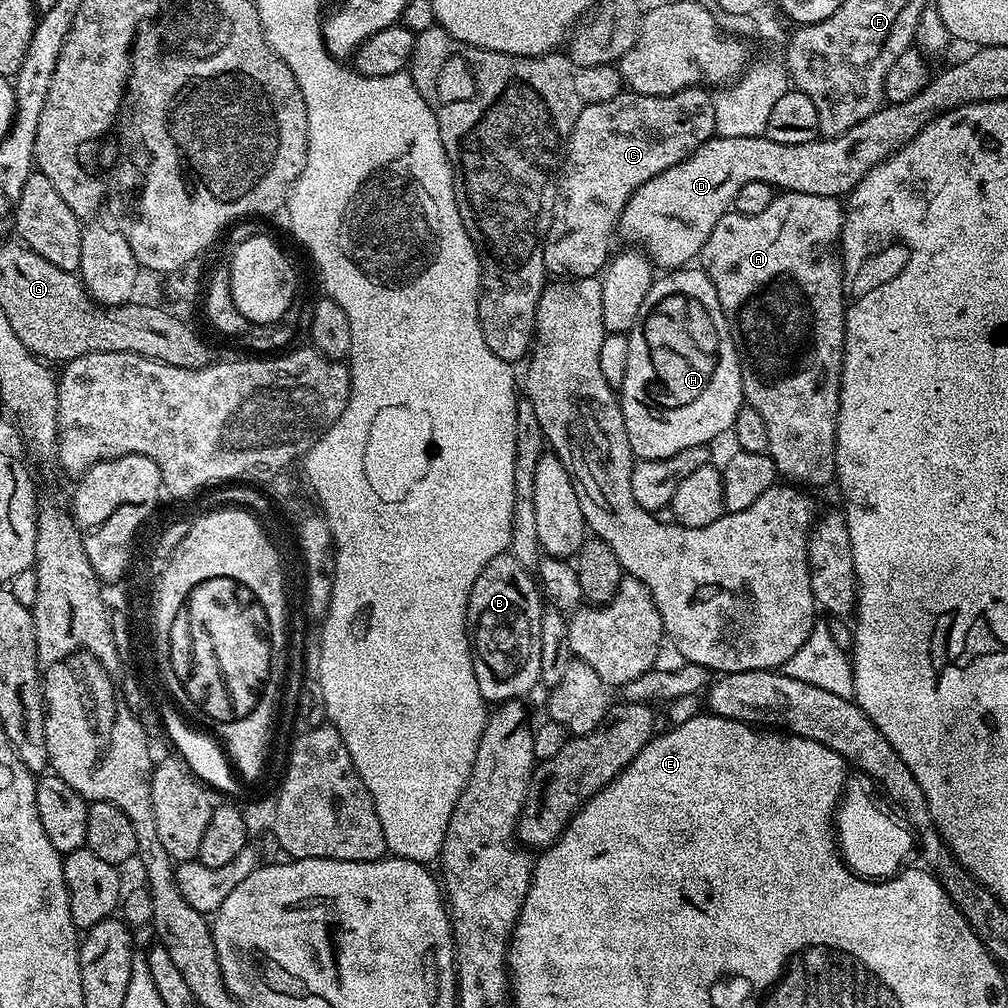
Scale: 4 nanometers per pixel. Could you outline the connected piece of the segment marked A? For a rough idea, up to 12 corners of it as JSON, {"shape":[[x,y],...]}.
{"shape":[[781,191],[698,257],[777,473],[831,485],[845,205]]}

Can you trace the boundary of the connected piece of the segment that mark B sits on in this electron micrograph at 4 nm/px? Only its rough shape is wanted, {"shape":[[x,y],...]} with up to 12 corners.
{"shape":[[511,551],[468,599],[474,678],[485,701],[541,683],[537,577]]}

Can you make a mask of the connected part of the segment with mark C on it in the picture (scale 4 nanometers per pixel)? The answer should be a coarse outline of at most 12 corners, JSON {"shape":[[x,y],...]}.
{"shape":[[631,90],[574,122],[553,277],[607,265],[626,202],[716,135],[712,96]]}

